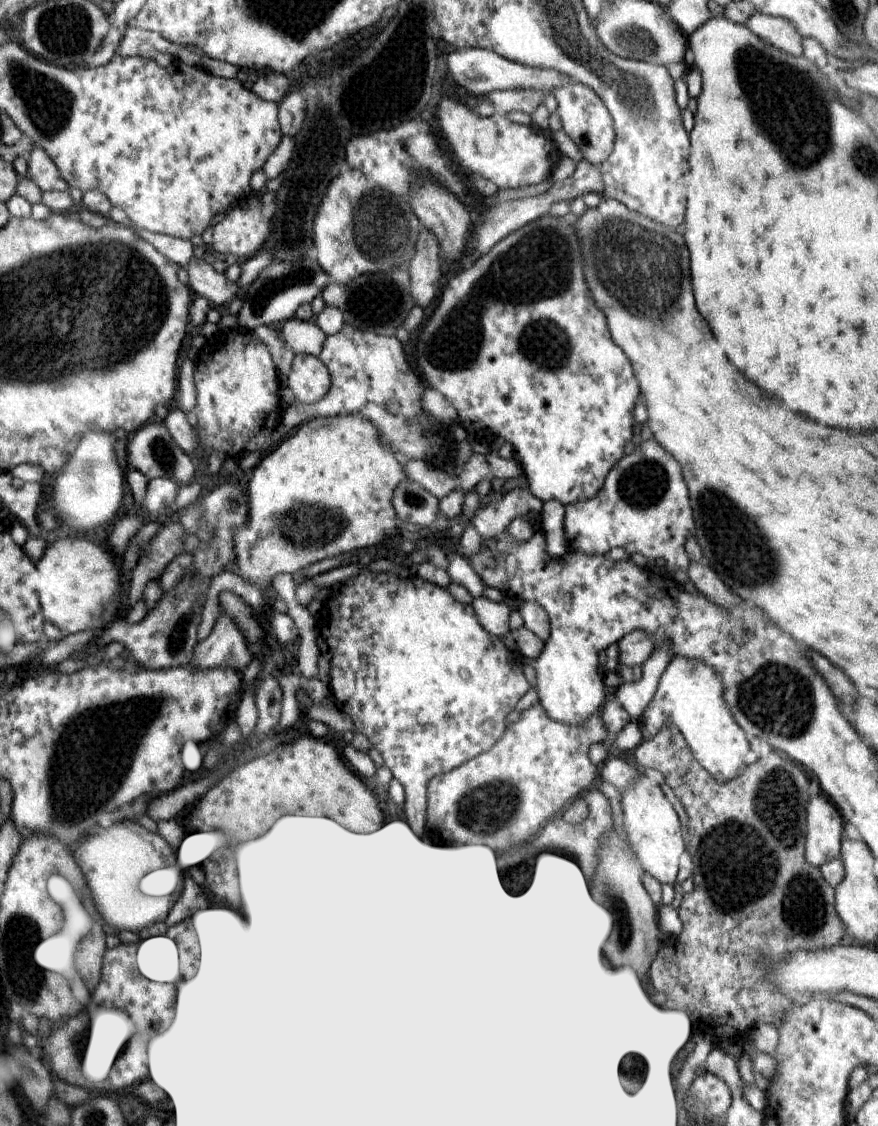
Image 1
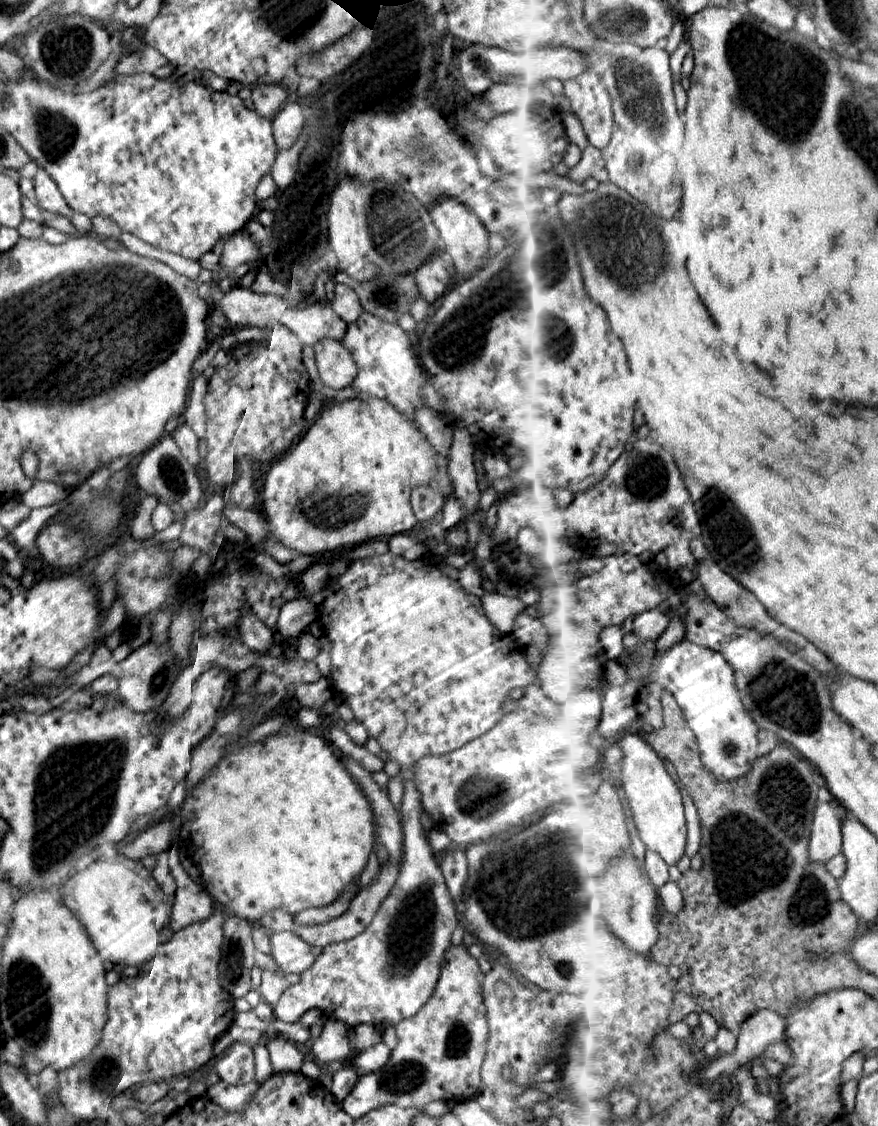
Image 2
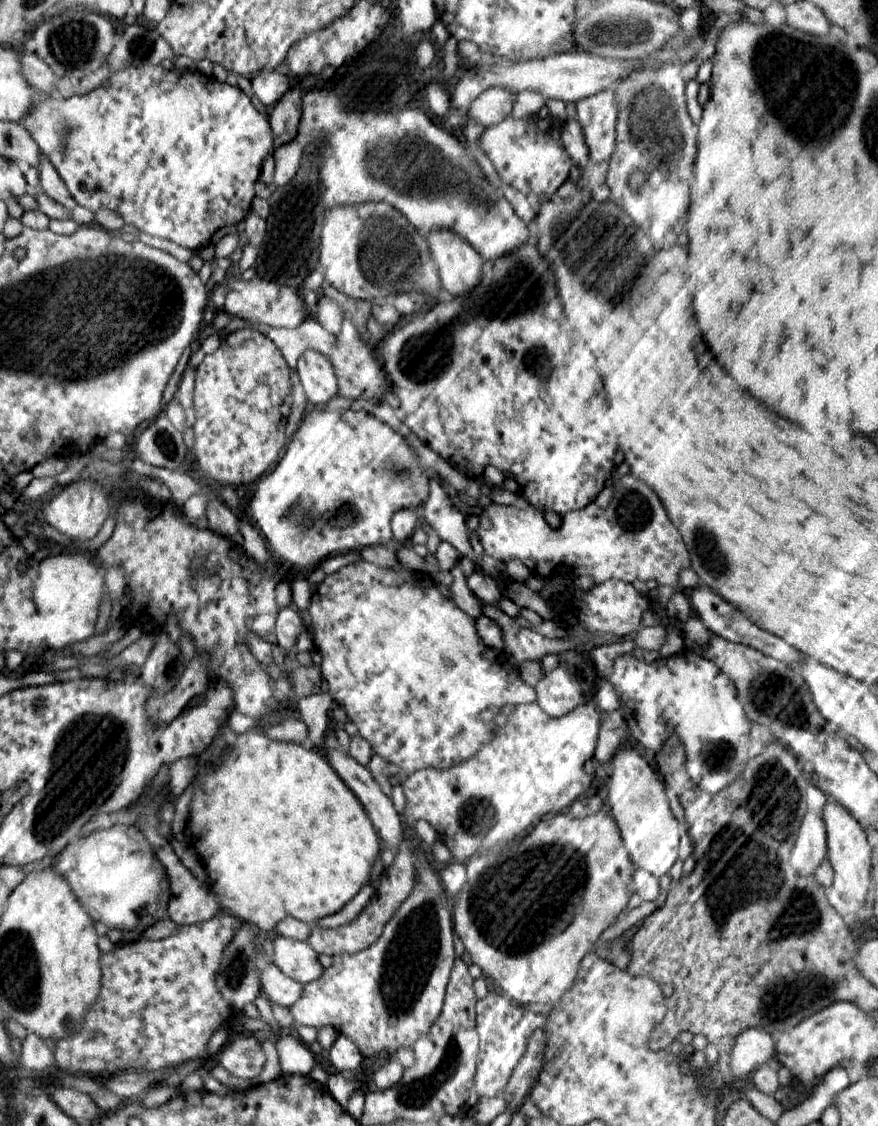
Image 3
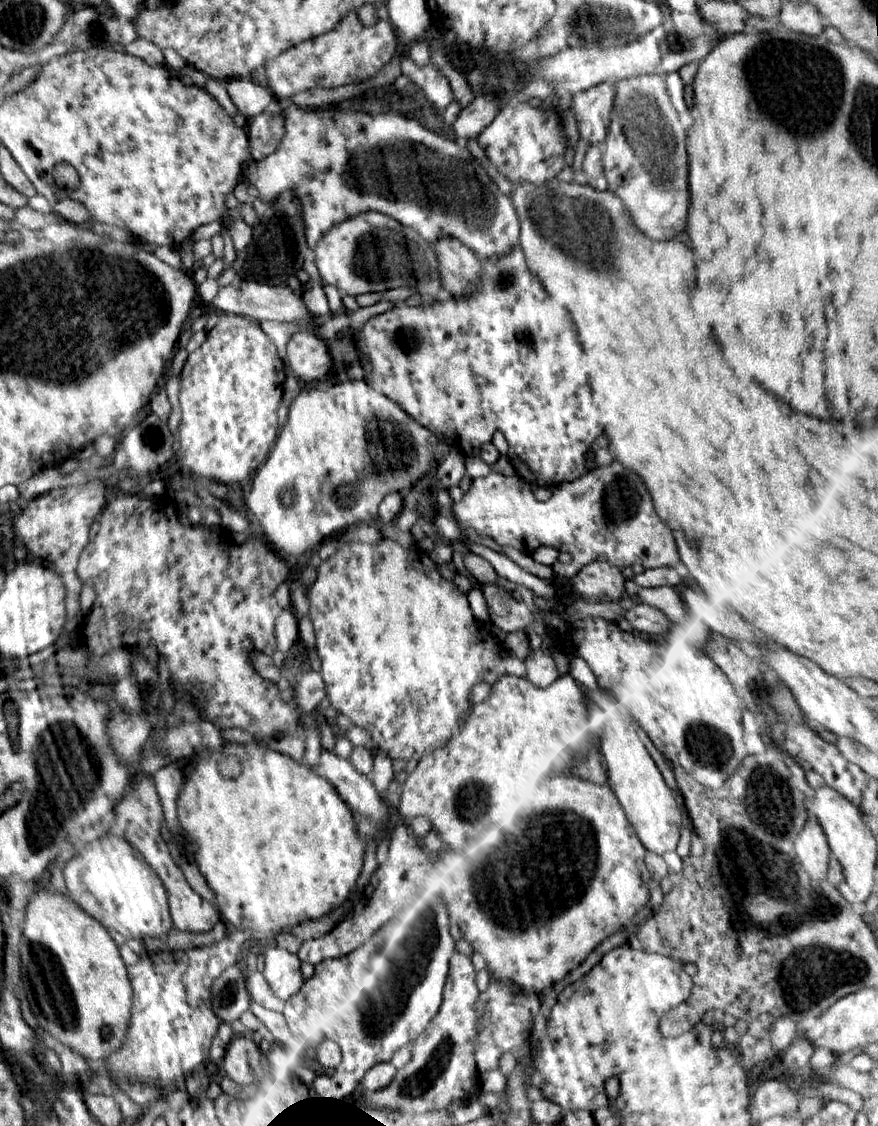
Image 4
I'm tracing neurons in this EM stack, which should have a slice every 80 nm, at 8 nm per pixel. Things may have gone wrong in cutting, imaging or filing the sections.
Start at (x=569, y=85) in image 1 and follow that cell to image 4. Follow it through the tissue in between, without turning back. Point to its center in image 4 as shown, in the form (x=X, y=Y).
(x=595, y=106)

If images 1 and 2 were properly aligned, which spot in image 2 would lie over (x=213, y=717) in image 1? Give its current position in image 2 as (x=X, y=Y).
(x=206, y=715)

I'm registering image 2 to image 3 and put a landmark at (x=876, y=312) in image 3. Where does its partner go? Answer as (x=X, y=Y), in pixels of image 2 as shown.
(x=875, y=282)

